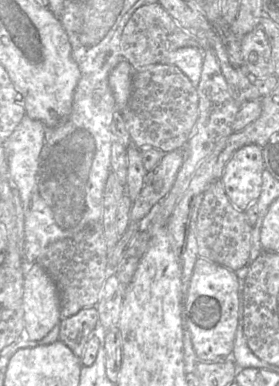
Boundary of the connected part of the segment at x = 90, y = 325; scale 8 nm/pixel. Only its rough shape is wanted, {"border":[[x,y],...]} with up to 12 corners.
{"border":[[96,307],[61,319],[59,340],[81,358],[100,327]]}

